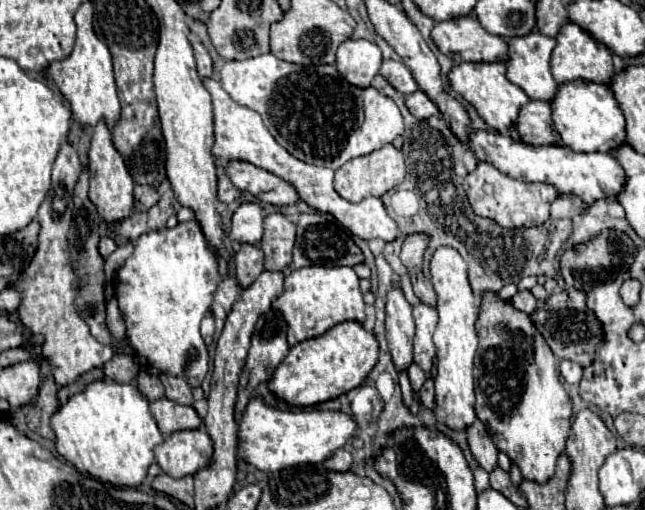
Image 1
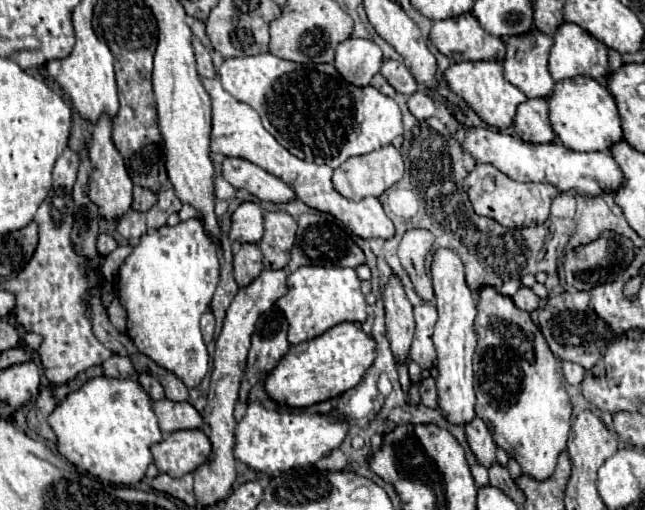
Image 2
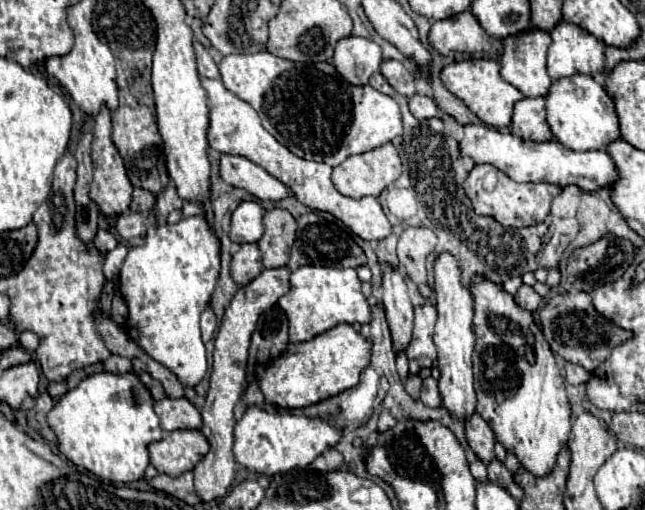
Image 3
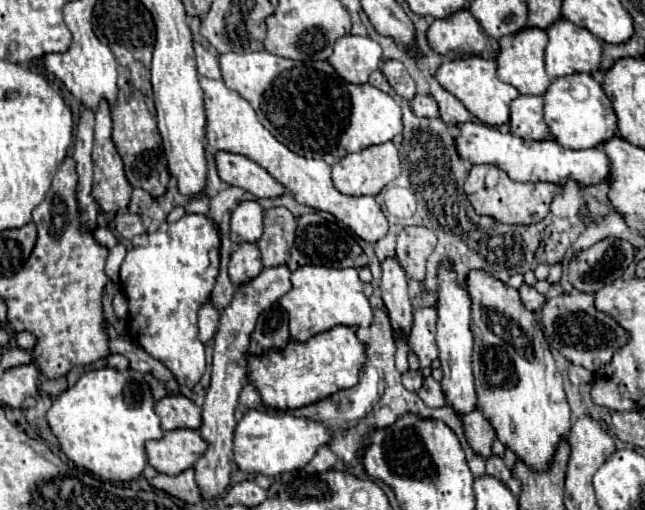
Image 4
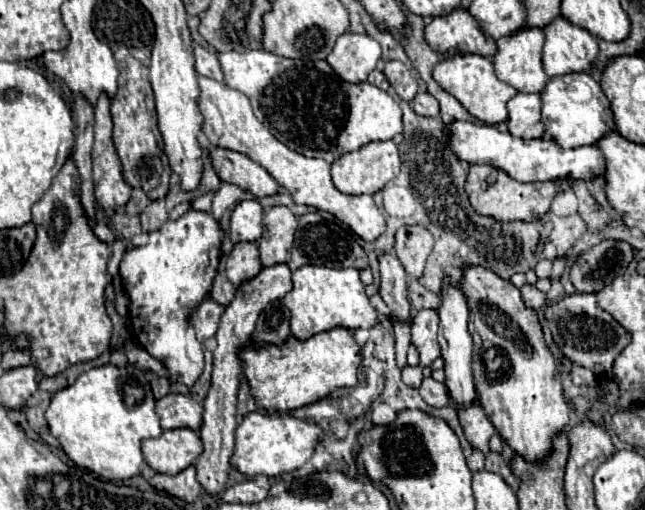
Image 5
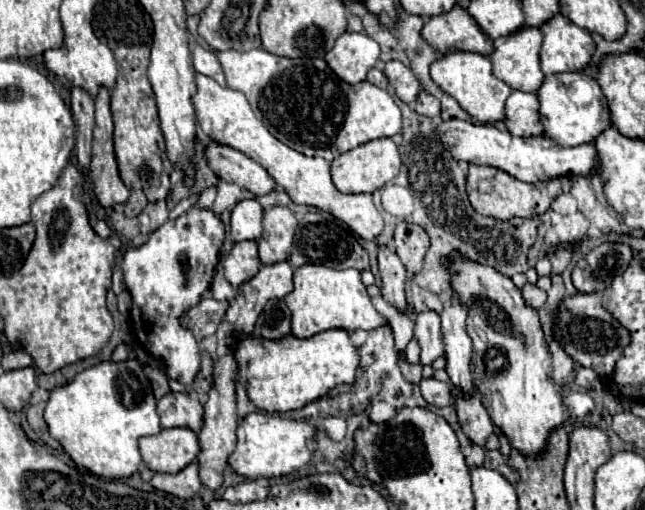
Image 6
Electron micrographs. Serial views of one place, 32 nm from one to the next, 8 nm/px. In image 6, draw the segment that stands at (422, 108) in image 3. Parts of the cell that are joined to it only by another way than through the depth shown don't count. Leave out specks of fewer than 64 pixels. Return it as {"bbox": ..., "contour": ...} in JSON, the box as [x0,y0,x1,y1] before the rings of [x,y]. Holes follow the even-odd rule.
{"bbox":[414,90,440,118],"contour":[[[422,90],[420,96],[418,96],[418,100],[416,100],[416,104],[414,104],[414,110],[418,114],[428,116],[428,118],[438,118],[440,116],[440,100]]]}

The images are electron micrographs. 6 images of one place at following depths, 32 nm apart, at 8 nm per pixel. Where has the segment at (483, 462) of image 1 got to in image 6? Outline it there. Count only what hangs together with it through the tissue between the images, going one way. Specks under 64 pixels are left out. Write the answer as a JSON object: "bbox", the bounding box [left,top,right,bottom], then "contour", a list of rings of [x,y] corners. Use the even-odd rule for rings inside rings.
{"bbox":[454,390,492,448],"contour":[[[474,390],[470,396],[454,396],[456,410],[458,410],[458,422],[464,430],[464,434],[470,438],[470,442],[484,448],[486,438],[492,434],[492,420],[480,400],[480,392]]]}

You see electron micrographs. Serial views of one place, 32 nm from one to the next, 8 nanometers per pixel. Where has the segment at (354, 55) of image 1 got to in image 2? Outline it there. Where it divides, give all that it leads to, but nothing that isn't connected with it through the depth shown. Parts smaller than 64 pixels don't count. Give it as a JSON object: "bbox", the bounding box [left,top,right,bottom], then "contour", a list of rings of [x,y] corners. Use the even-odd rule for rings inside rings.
{"bbox":[336,38,382,86],"contour":[[[346,38],[336,48],[336,70],[354,86],[368,86],[370,78],[382,66],[382,50],[376,42],[364,38]]]}

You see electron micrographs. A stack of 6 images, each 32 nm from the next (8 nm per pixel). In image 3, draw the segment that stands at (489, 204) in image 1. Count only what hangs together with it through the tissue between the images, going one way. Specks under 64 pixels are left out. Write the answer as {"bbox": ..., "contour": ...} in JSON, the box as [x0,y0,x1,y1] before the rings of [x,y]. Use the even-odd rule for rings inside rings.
{"bbox":[462,164,560,226],"contour":[[[480,164],[474,166],[468,174],[466,182],[462,184],[466,196],[470,198],[476,214],[480,216],[492,216],[504,226],[532,226],[544,222],[544,218],[550,214],[548,206],[556,194],[560,194],[560,188],[554,184],[520,184],[510,180],[504,172],[494,168],[492,164]]]}

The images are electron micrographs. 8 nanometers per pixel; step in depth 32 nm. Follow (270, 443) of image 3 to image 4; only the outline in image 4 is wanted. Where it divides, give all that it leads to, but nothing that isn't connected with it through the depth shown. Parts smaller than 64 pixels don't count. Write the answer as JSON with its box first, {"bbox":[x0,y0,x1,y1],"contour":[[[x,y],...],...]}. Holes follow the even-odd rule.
{"bbox":[234,410,330,476],"contour":[[[250,410],[238,422],[234,432],[234,462],[246,474],[276,476],[296,468],[304,468],[320,446],[330,440],[330,432],[316,420],[296,418],[292,414],[268,414]]]}

